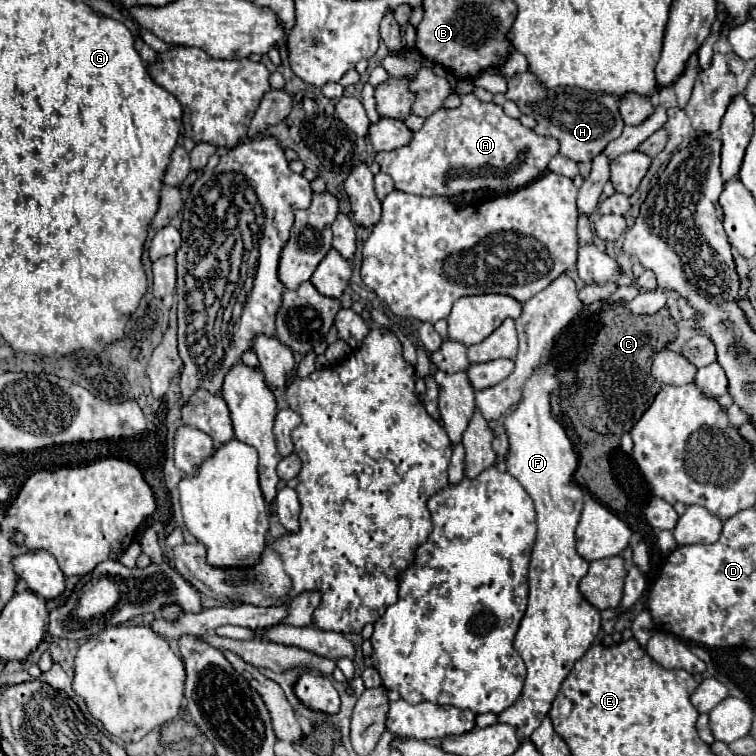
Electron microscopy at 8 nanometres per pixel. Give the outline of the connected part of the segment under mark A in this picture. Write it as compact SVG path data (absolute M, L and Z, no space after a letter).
M466 94L460 100L462 104L458 108L454 110L440 108L432 116L428 116L422 130L414 132L414 138L408 146L392 152L376 154L376 162L380 164L380 170L392 176L396 190L418 194L418 196L454 196L478 188L508 192L536 180L546 170L550 158L558 154L560 150L558 140L540 136L534 130L522 126L520 120L506 116L502 106L494 102L482 102L474 94Z

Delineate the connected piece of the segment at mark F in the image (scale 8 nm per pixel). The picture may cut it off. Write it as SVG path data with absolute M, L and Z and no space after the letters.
M542 364L524 386L522 402L506 418L506 434L510 440L510 456L506 460L508 474L514 476L534 502L536 510L536 544L528 568L528 608L514 636L514 648L522 656L528 676L520 698L498 714L500 722L516 730L520 742L528 740L552 708L560 684L586 650L592 646L600 630L600 612L582 596L578 584L588 574L588 562L576 552L574 530L578 526L584 492L574 484L572 474L578 466L572 442L564 428L550 412L550 396L558 388L558 370Z

